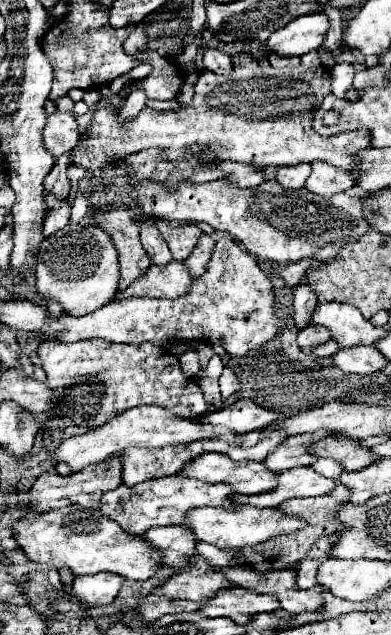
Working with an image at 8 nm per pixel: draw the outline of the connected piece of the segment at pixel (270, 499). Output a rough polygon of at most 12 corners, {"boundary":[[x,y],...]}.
{"boundary":[[312,467],[278,475],[280,485],[260,495],[234,495],[234,503],[280,507],[292,497],[334,491],[336,481]]}

